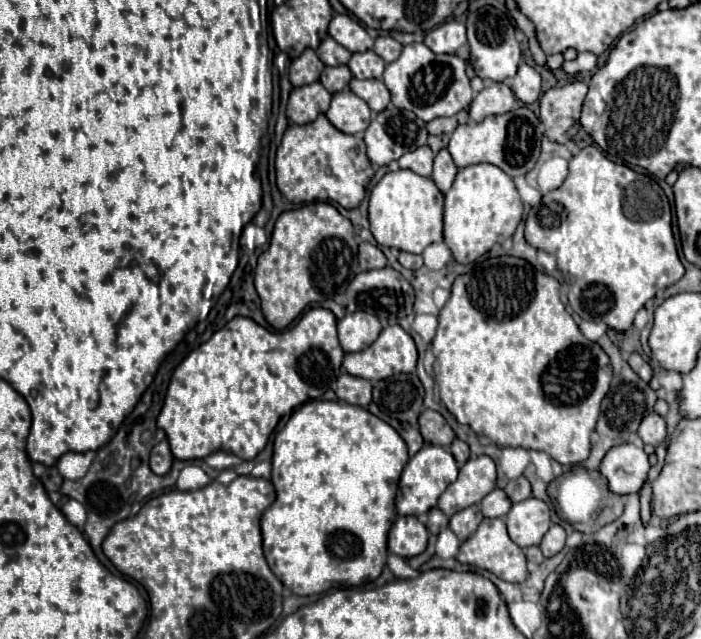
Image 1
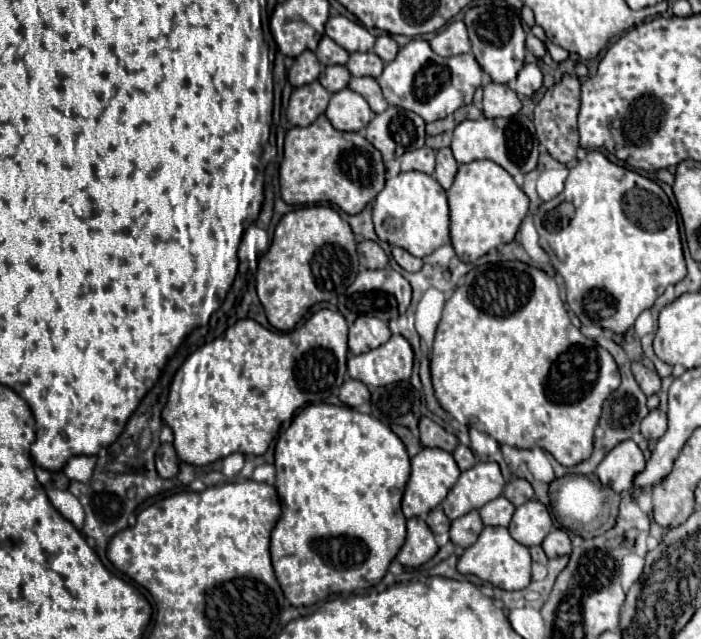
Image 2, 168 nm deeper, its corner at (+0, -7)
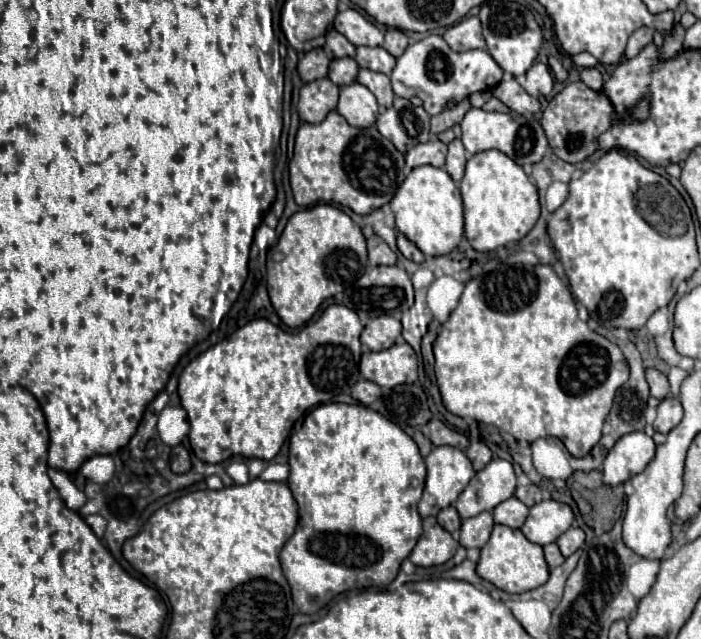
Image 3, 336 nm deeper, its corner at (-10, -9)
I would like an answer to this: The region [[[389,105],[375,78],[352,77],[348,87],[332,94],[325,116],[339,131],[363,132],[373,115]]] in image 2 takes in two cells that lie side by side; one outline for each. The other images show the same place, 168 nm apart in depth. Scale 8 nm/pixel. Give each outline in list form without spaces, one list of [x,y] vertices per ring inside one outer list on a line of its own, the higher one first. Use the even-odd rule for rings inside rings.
[[[370,76],[352,77],[349,80],[348,87],[367,100],[374,114],[384,112],[390,105],[383,96],[383,92],[375,78],[370,78]]]
[[[349,87],[334,92],[325,109],[333,127],[343,132],[363,132],[373,115],[367,100]]]

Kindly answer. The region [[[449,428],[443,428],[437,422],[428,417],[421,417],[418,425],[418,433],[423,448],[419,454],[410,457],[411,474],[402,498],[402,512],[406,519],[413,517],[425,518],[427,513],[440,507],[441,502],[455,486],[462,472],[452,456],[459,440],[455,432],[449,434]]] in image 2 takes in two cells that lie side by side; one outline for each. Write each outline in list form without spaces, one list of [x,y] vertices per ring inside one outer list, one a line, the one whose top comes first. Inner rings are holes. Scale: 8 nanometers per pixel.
[[[421,417],[418,425],[420,442],[424,447],[441,448],[445,452],[454,452],[459,440],[455,432],[449,434],[449,428],[443,428],[428,417]]]
[[[423,447],[419,454],[410,457],[410,465],[411,474],[402,498],[402,512],[406,519],[425,518],[427,513],[440,507],[449,490],[457,483],[462,470],[457,466],[452,453],[441,448]]]

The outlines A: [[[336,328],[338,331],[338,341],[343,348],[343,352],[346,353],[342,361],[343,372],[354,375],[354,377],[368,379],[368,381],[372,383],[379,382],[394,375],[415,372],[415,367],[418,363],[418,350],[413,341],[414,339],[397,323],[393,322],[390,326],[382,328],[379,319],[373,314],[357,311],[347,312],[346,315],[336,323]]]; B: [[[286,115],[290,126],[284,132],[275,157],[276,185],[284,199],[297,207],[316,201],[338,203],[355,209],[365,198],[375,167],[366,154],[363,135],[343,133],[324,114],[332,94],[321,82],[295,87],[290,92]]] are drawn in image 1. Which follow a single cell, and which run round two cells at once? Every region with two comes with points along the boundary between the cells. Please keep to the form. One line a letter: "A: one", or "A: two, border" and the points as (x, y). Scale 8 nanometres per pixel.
A: two, border (382, 328), (376, 339), (367, 347), (346, 353)
B: two, border (323, 114), (320, 114), (311, 122), (301, 125), (290, 123)

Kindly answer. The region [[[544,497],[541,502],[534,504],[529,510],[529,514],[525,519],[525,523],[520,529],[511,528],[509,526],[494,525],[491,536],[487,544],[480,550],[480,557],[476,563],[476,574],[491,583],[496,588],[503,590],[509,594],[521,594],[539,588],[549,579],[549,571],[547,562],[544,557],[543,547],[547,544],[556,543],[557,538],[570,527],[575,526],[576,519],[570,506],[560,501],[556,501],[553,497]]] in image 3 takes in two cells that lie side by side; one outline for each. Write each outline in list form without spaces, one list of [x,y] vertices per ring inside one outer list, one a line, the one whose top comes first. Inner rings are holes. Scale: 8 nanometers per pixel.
[[[544,497],[541,502],[534,504],[520,528],[529,542],[541,547],[556,543],[563,532],[576,524],[570,506],[557,502],[553,497],[549,499]]]
[[[494,525],[476,563],[476,574],[480,578],[509,594],[521,594],[539,588],[549,579],[549,571],[543,547],[529,542],[520,529],[502,525]]]

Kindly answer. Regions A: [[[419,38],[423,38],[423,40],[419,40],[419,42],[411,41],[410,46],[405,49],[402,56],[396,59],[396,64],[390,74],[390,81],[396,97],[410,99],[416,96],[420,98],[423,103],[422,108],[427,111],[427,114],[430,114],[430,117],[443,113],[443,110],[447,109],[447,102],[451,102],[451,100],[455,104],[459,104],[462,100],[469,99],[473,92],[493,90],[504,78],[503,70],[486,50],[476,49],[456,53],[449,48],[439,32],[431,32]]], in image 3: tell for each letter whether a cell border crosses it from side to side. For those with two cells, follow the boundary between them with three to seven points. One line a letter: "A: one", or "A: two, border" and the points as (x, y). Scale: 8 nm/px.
A: one

